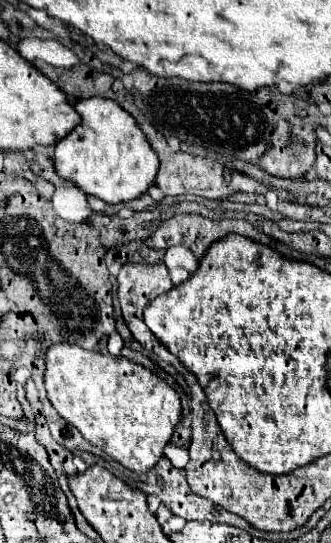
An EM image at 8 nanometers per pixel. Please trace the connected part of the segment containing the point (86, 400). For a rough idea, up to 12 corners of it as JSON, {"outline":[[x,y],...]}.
{"outline":[[70,343],[46,353],[54,409],[144,473],[182,417],[150,369]]}

